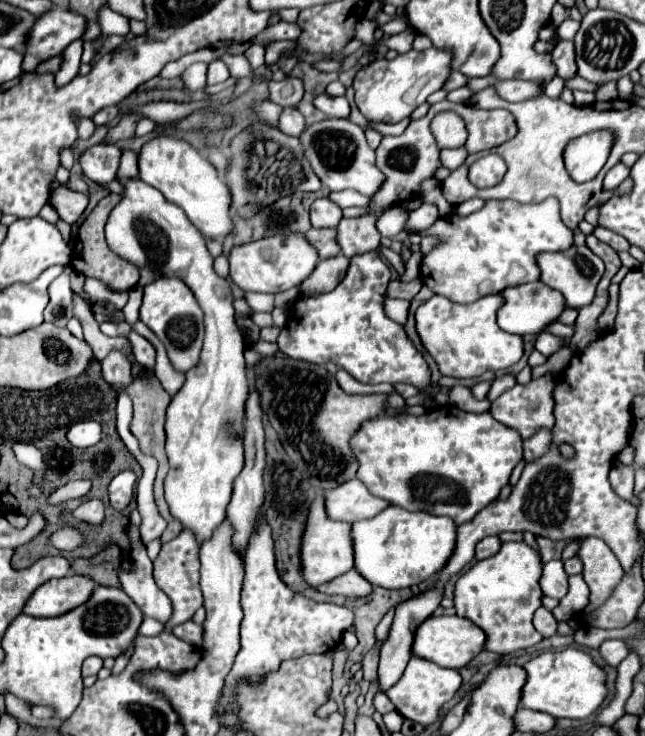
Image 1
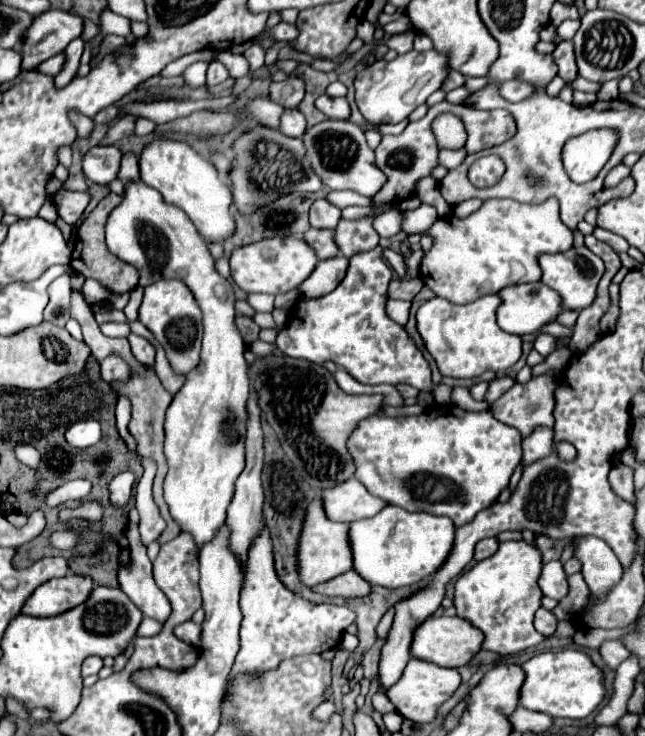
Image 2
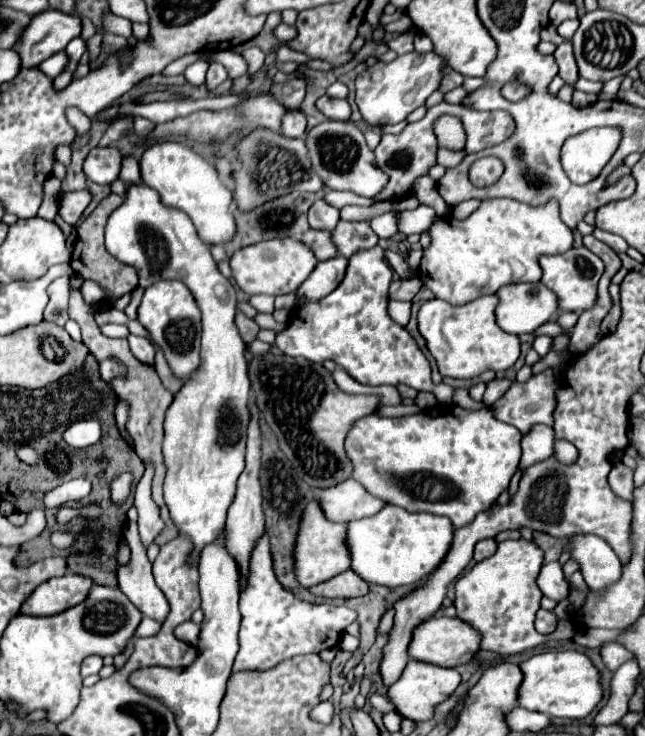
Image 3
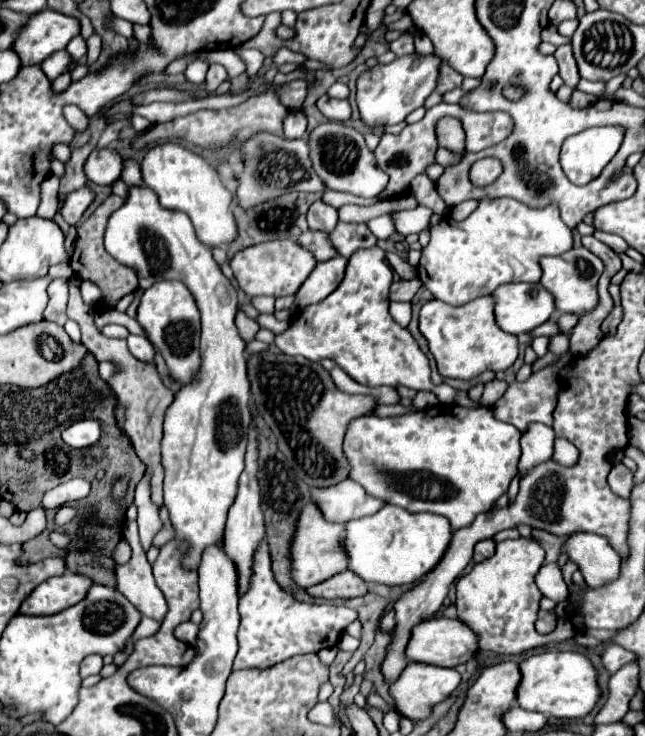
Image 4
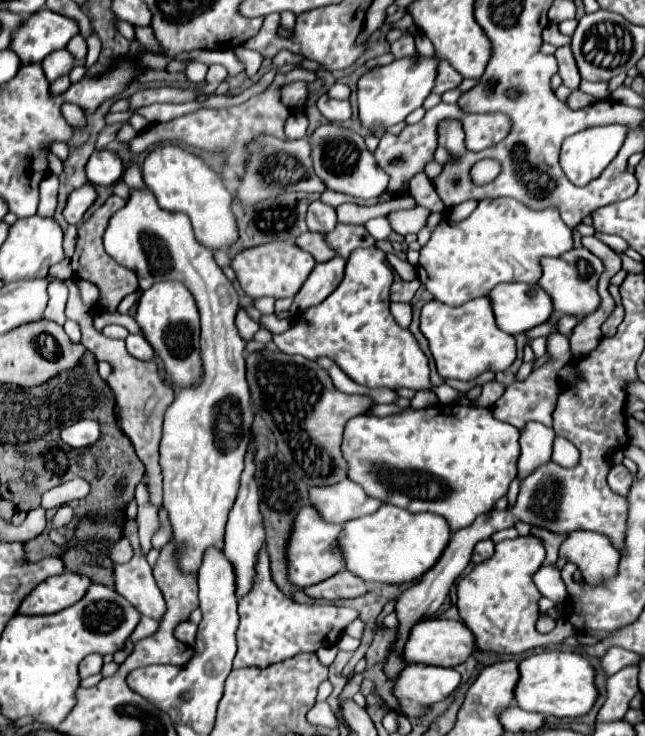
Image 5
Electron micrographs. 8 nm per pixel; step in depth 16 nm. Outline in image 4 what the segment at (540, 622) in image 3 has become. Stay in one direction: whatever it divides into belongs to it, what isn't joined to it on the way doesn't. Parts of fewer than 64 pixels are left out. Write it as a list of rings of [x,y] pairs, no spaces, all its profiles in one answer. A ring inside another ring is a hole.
[[[540,610],[538,612],[538,620],[536,620],[536,630],[540,632],[540,634],[548,634],[548,632],[552,632],[556,626],[556,618],[550,614],[550,612],[544,612],[544,610]]]

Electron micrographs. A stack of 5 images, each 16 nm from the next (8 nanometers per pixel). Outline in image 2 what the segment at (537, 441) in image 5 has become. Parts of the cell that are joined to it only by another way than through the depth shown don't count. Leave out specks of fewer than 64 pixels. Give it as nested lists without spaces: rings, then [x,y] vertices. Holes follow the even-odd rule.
[[[536,426],[532,430],[532,434],[528,434],[526,438],[522,438],[522,466],[530,466],[542,458],[546,458],[554,448],[554,434],[552,428],[544,428],[544,426]]]

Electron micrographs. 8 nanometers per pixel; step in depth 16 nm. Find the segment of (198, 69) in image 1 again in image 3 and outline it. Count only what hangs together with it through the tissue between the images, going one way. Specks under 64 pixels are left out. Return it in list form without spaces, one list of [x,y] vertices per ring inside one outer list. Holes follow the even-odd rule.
[[[198,60],[198,62],[190,64],[190,66],[184,70],[184,76],[186,76],[186,80],[188,80],[192,86],[202,86],[202,84],[204,84],[204,78],[206,78],[206,70],[208,70],[208,62]]]

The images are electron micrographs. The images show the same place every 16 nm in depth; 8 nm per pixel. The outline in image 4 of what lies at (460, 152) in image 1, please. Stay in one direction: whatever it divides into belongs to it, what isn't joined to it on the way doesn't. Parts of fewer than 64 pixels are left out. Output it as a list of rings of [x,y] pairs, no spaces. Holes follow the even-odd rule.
[[[438,147],[435,154],[435,161],[443,167],[457,164],[460,158],[460,154],[454,154],[442,147]]]

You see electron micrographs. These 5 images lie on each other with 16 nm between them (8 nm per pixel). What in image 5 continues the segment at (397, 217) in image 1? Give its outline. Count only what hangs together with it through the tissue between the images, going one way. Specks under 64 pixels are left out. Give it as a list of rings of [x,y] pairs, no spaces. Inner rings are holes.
[[[382,216],[382,218],[374,218],[374,220],[368,220],[364,224],[364,228],[368,228],[368,234],[374,236],[374,240],[386,240],[390,236],[390,224],[388,220]]]

